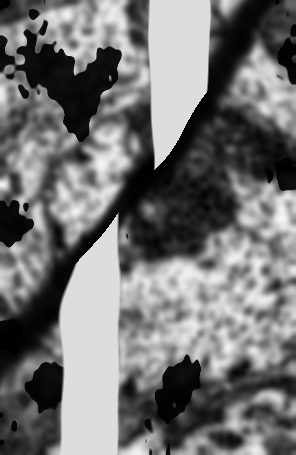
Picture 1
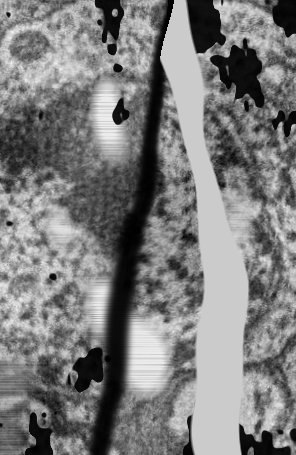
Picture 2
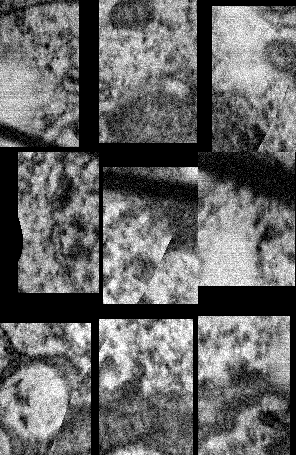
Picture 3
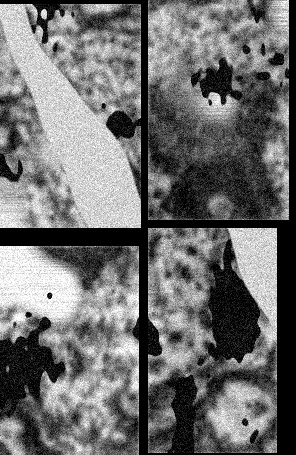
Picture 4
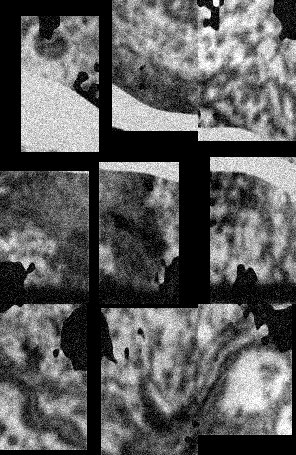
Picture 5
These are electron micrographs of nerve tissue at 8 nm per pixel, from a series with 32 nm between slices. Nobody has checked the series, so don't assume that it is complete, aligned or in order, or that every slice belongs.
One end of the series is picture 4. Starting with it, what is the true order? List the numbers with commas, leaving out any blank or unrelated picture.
4, 5, 2, 3, 1

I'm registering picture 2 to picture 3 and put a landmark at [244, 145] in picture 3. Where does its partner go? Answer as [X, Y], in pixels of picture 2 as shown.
[67, 121]

